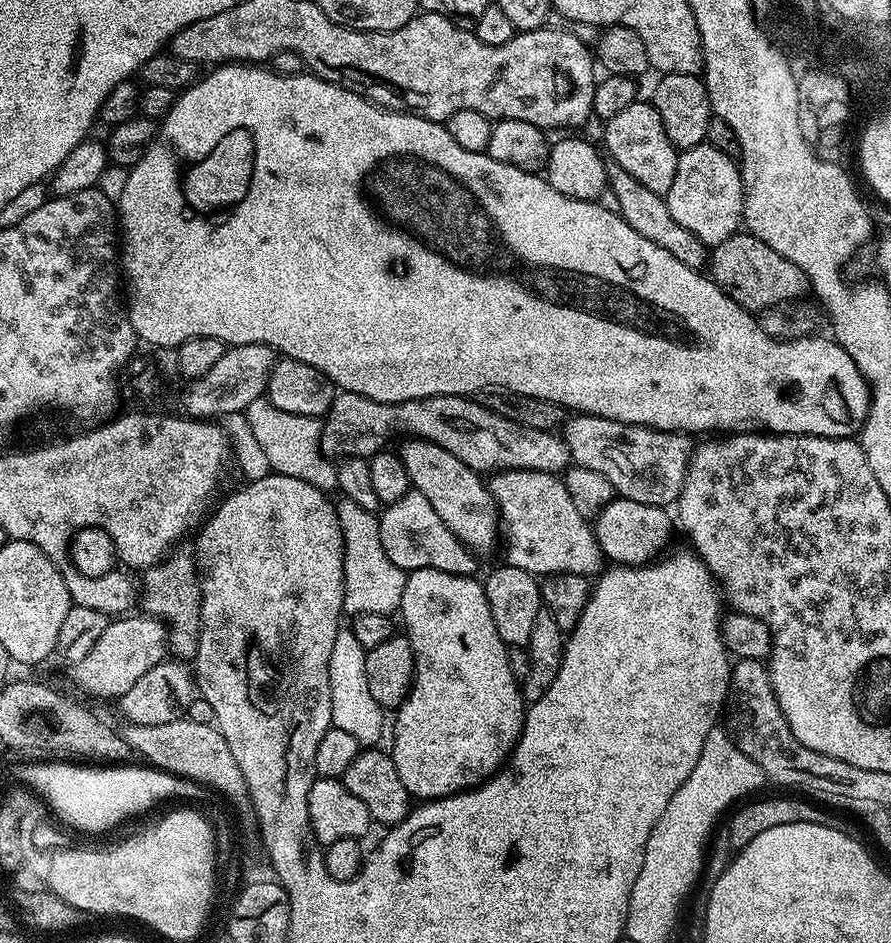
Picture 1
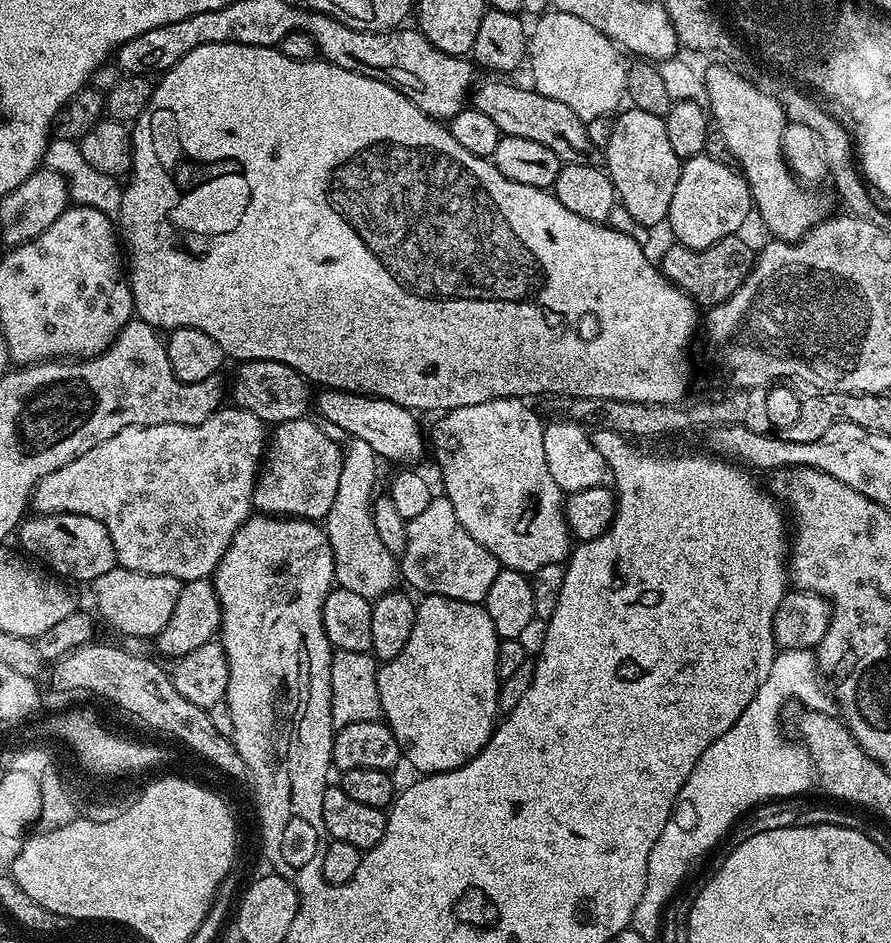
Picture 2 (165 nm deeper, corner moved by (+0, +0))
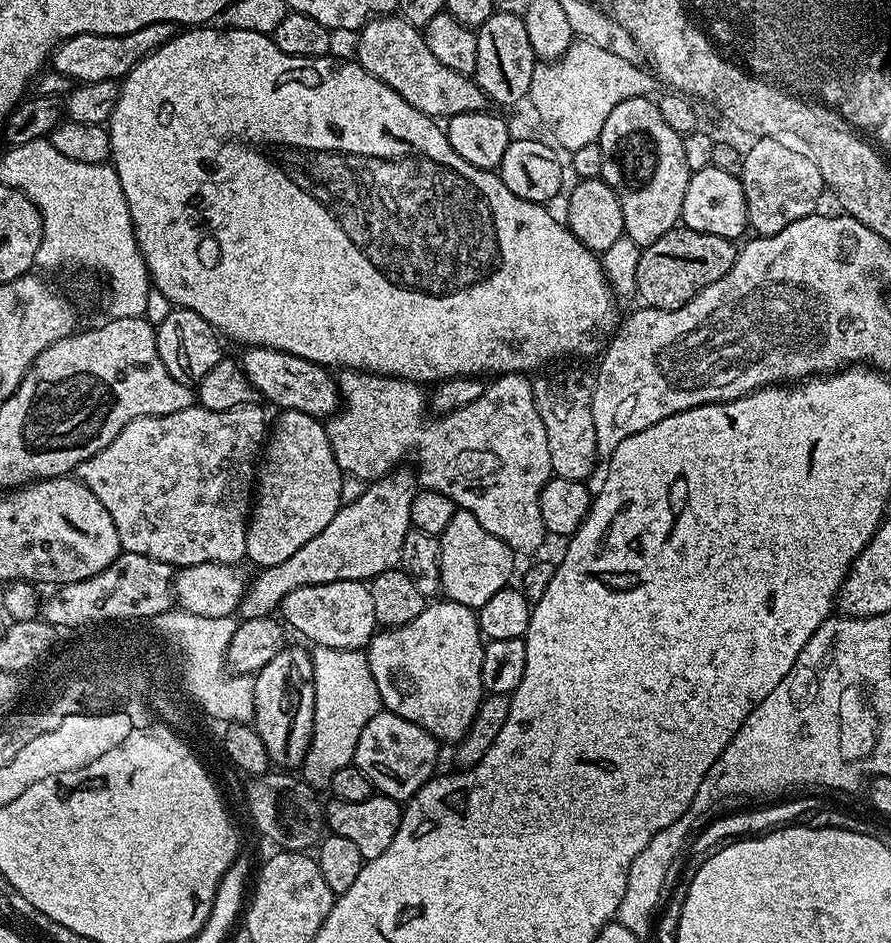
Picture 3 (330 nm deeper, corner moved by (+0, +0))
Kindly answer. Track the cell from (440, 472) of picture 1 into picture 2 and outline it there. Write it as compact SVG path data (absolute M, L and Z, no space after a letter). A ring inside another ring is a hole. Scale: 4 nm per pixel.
M324 390L315 397L314 408L315 411L320 411L320 420L330 422L333 429L341 428L345 437L356 437L365 441L381 461L393 460L394 463L400 464L396 466L416 466L424 456L424 448L426 452L426 432L420 429L420 424L416 421L417 413L413 409L398 406L398 402L390 402L381 396L363 396L361 392Z

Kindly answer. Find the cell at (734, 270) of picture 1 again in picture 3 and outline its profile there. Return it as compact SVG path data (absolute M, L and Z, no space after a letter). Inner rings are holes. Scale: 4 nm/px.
M683 226L674 227L662 234L658 242L643 245L638 258L636 292L649 308L663 312L678 310L678 306L686 306L690 298L725 276L730 266L734 266L737 251L733 241L718 234L702 234Z

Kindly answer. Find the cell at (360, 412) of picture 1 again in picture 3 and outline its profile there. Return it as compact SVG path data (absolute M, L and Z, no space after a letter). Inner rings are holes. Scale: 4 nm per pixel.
M284 410L276 421L271 421L266 443L262 448L262 459L258 464L258 475L254 481L254 503L248 518L245 557L256 563L257 569L278 566L290 558L290 554L302 550L314 534L322 534L330 518L341 508L340 495L345 473L340 471L330 446L327 427L317 417L302 414L298 410Z

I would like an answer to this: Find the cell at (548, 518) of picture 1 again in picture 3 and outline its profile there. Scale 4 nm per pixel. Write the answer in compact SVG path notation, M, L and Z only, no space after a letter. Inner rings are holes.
M344 370L339 373L338 383L340 386L341 405L338 411L327 421L328 438L330 446L334 450L334 458L338 462L340 471L349 477L356 477L363 482L371 482L381 480L393 471L408 456L408 440L412 444L416 444L416 460L420 463L418 467L418 484L421 489L429 488L438 494L446 494L446 498L450 498L456 503L457 509L464 509L474 514L478 522L482 524L483 530L488 531L495 538L501 539L502 542L508 544L516 554L522 552L532 552L539 546L543 540L546 540L544 523L542 522L542 510L540 509L540 495L546 486L546 482L551 480L554 473L552 471L552 463L550 462L550 446L546 442L546 426L542 426L542 418L538 414L538 406L536 399L532 393L533 381L524 374L500 374L495 377L493 384L489 383L484 389L482 398L478 398L474 402L470 402L466 406L462 406L458 410L441 415L440 421L432 420L429 424L423 424L420 419L424 416L424 408L426 412L426 396L424 396L419 387L410 387L409 381L398 378L397 376L379 376L376 372L358 372L355 370Z

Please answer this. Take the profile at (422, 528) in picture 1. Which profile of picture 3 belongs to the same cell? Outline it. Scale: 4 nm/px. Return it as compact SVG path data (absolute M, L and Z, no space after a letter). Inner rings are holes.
M457 509L448 527L438 539L441 593L447 599L478 610L498 590L511 583L510 578L517 560L516 553L501 539L483 530L482 524L474 514Z

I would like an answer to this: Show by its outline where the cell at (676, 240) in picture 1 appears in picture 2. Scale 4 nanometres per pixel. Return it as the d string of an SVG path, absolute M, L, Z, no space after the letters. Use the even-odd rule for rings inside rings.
M504 78L488 79L492 80L475 85L470 104L482 110L482 114L487 114L494 121L494 126L498 126L500 133L514 138L530 138L530 142L550 146L550 150L554 150L562 162L579 161L580 152L593 151L586 121L574 114L565 103L536 92L532 86L519 88L516 84L507 84Z

